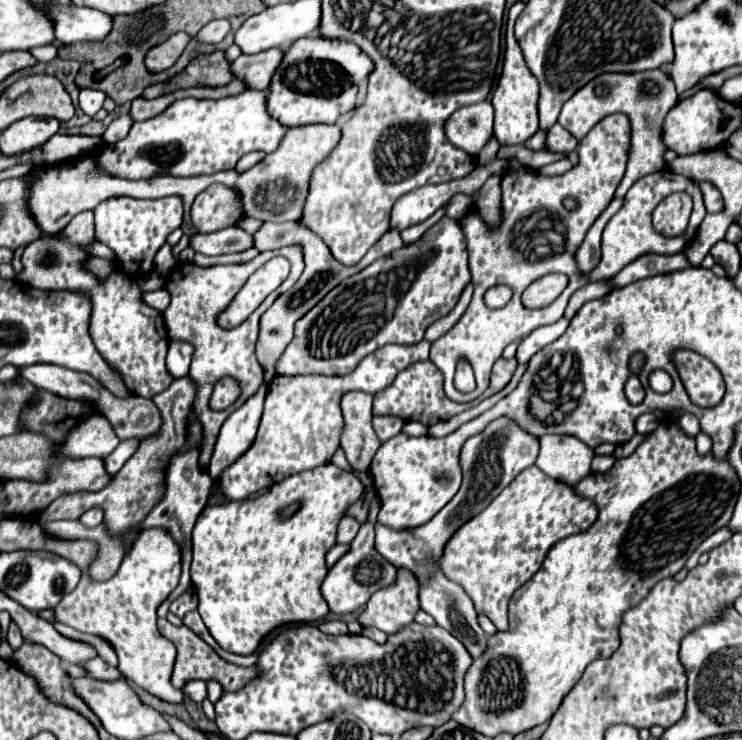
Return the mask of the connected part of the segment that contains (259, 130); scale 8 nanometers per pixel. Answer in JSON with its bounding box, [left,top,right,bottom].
[100,90,288,180]

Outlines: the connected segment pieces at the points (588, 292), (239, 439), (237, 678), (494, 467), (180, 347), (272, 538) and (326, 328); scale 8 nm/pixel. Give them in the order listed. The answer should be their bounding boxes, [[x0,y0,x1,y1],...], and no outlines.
[[564,282,614,318],[208,384,266,482],[158,618,258,692],[374,418,538,658],[166,342,192,378],[191,462,364,654],[278,216,472,376]]

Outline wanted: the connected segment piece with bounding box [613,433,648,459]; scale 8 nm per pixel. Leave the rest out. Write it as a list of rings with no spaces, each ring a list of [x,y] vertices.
[[[636,433],[628,442],[616,446],[613,453],[616,459],[628,457],[631,455],[635,449],[642,443],[642,440],[648,435],[641,435]]]

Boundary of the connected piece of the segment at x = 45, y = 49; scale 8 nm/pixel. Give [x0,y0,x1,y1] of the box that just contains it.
[30,44,56,62]

